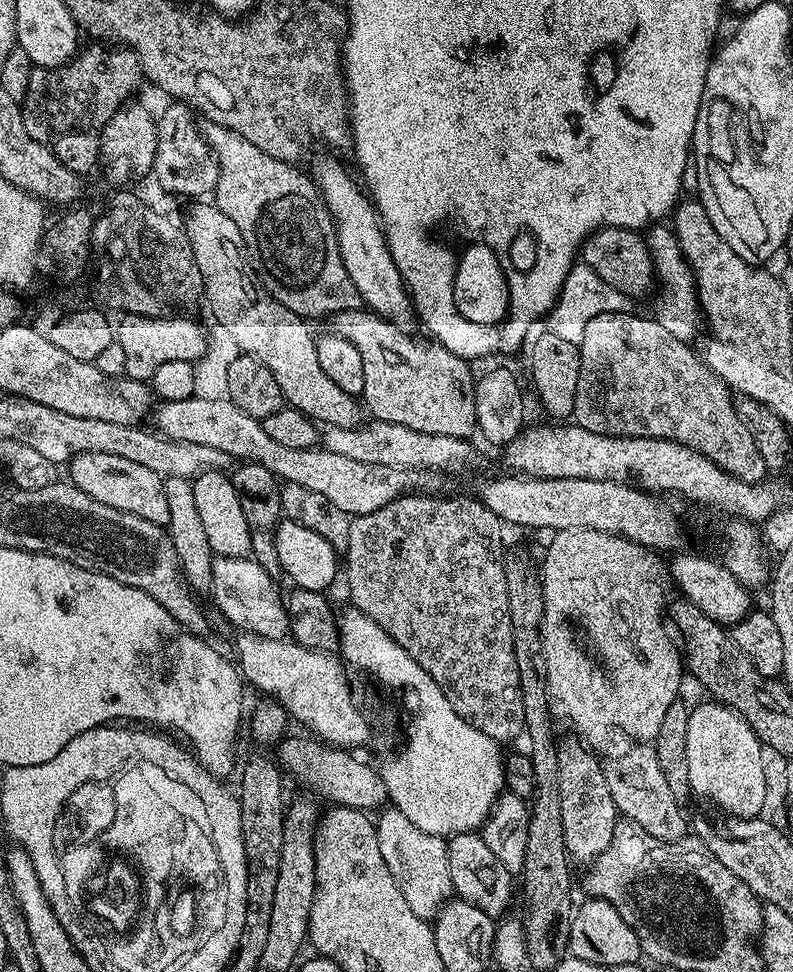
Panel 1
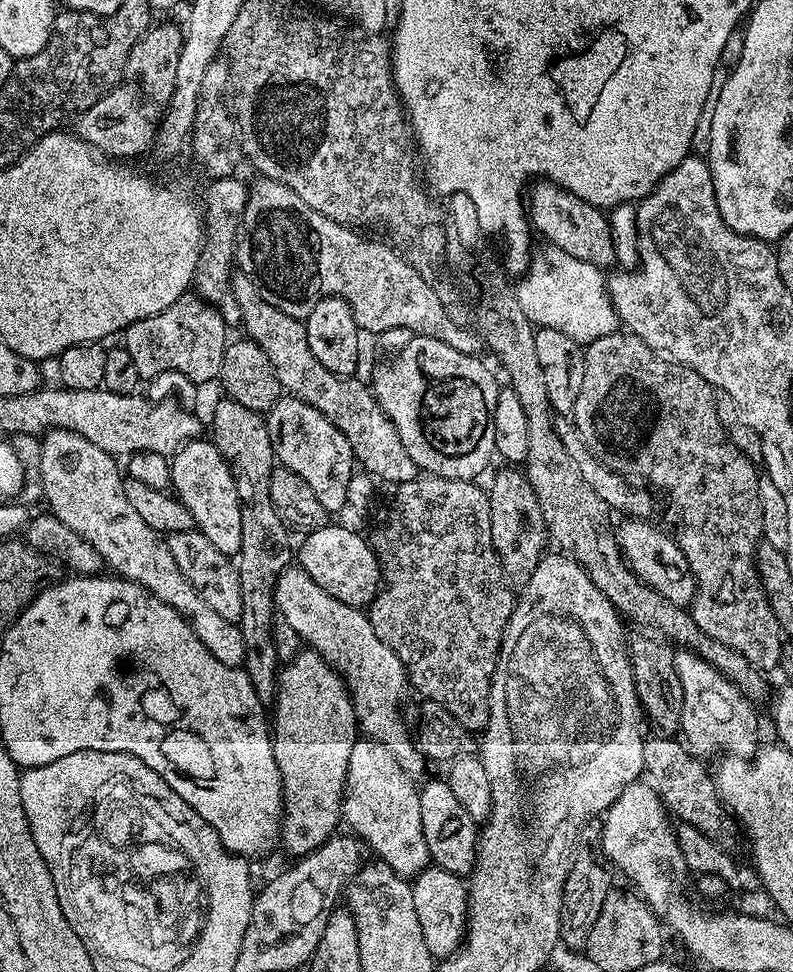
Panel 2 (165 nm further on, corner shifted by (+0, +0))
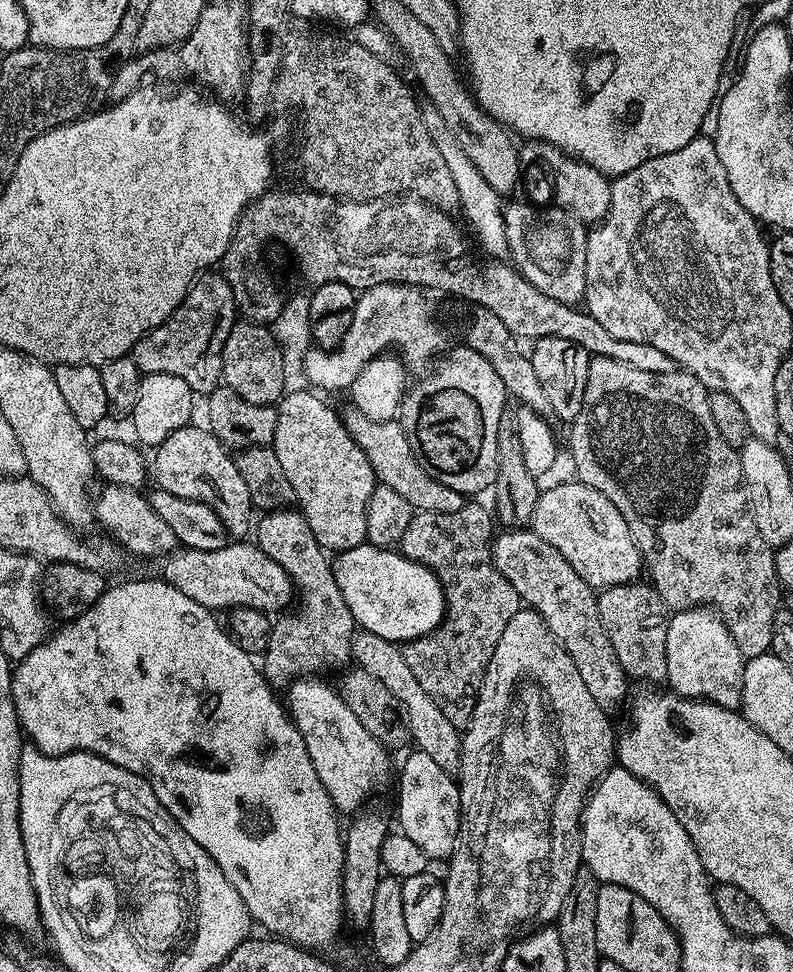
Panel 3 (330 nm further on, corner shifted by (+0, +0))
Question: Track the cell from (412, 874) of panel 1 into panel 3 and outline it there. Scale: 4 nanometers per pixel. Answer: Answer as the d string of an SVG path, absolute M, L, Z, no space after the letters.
M297 678L287 685L286 711L304 736L310 762L314 762L314 770L318 778L322 778L322 786L326 786L332 805L341 813L352 814L365 807L364 796L387 782L390 752L358 722L358 714L342 702L335 687L320 680L323 679Z

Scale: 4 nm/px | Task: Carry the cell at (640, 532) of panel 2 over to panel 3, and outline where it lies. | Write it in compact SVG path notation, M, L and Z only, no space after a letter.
M579 482L572 484L556 484L553 488L545 487L534 506L530 528L539 538L554 546L563 558L570 562L575 573L584 579L592 589L603 590L619 584L631 584L642 576L642 557L634 538L630 534L630 526L626 526L626 518L618 514L618 506L606 498L598 490Z

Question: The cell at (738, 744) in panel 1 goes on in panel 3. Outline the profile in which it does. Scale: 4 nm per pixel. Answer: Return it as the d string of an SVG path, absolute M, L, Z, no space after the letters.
M701 606L671 613L666 630L666 684L671 691L680 696L703 698L723 708L739 709L745 659L715 610Z

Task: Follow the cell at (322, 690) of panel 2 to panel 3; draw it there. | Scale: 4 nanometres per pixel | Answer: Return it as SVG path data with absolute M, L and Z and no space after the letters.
M289 506L273 508L261 516L264 517L261 520L259 517L254 524L254 543L286 570L298 593L294 607L272 620L270 638L262 657L264 679L273 689L280 690L297 678L312 678L324 674L320 672L335 673L343 669L352 660L352 638L358 625L350 614L350 606L346 606L346 598L342 598L342 590L338 590L332 573L333 561L320 547L318 538L314 538L314 530L310 530L304 513Z

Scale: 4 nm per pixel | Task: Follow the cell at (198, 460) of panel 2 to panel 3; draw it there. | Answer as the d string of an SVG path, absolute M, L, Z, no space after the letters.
M189 426L174 430L170 438L166 438L155 448L153 456L156 457L151 457L150 460L151 479L156 488L166 490L170 494L178 494L178 498L186 498L210 506L210 510L218 514L222 526L226 526L226 530L233 537L247 537L244 535L247 532L249 535L254 524L250 490L246 490L246 482L242 482L242 474L238 474L238 466L229 449L225 448L219 438L213 436L207 427L196 427Z

